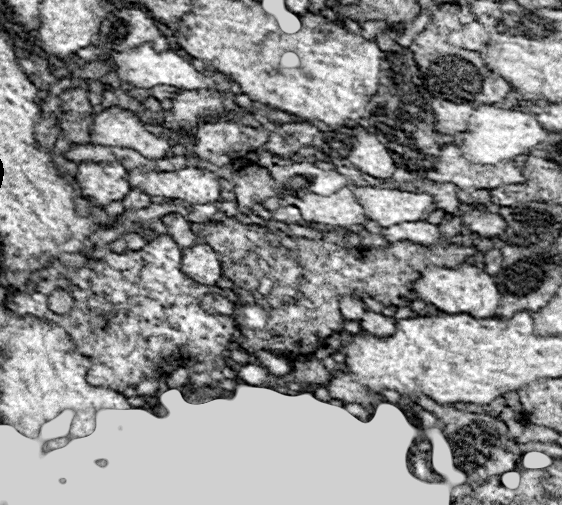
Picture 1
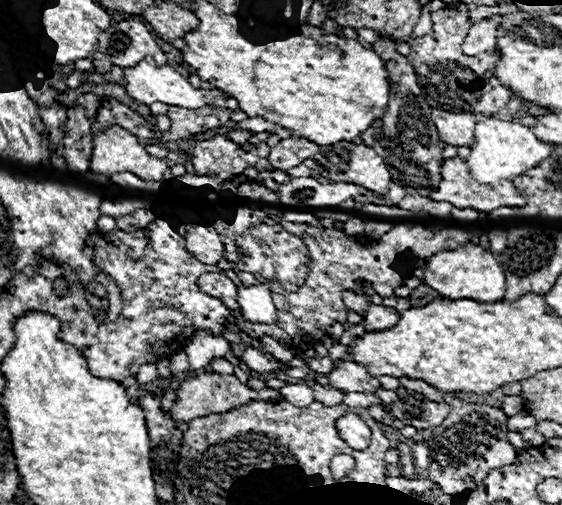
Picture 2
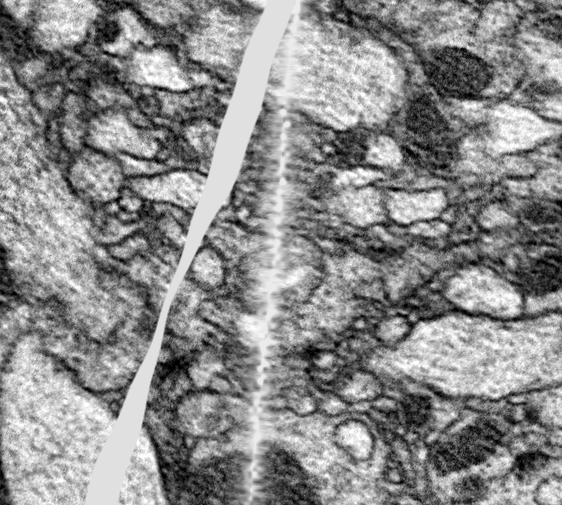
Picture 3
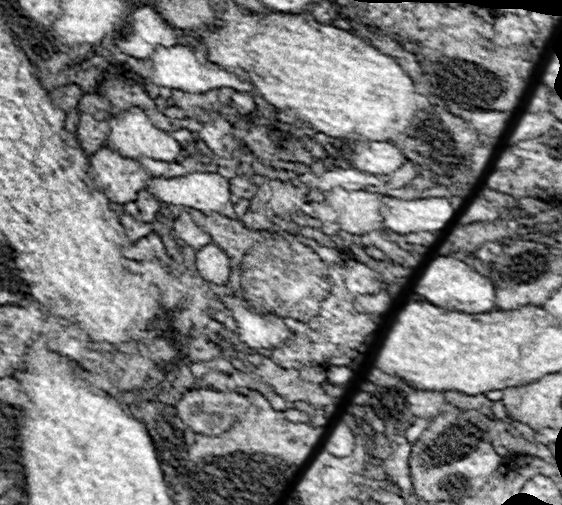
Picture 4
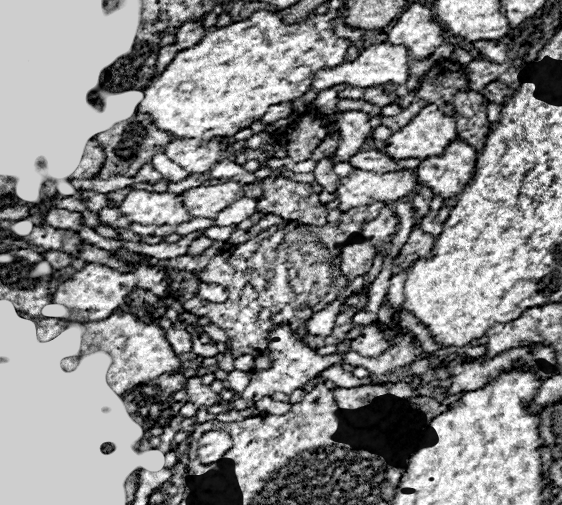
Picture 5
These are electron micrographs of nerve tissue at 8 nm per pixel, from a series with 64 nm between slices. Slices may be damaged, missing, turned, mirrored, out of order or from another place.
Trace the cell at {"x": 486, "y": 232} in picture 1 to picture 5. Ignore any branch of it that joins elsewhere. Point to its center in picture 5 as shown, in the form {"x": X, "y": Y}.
{"x": 64, "y": 220}

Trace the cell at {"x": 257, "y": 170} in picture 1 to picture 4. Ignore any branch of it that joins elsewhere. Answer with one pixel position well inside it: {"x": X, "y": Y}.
{"x": 274, "y": 199}

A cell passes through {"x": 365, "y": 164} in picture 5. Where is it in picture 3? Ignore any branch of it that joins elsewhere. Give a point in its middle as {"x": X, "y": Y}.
{"x": 131, "y": 166}

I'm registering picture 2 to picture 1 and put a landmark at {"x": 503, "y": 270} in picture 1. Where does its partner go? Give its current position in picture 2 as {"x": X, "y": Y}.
{"x": 506, "y": 248}

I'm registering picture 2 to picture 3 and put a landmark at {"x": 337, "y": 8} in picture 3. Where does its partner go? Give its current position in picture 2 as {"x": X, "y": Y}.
{"x": 326, "y": 22}

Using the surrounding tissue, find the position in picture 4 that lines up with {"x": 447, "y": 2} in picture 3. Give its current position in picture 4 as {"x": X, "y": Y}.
{"x": 456, "y": 14}

